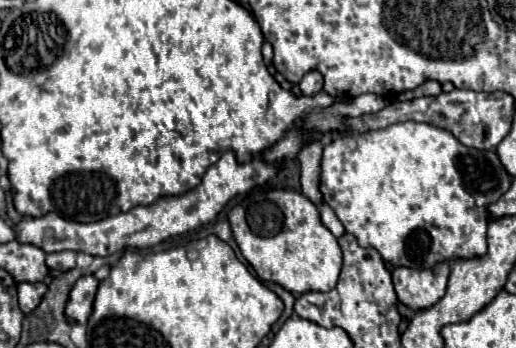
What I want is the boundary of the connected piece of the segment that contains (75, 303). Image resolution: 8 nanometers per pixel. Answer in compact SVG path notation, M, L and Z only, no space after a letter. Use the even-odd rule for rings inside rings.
M81 276L77 280L77 284L73 286L69 294L69 304L65 308L69 320L79 322L79 324L85 324L89 320L93 300L97 294L97 286L99 286L99 280L95 280L93 276Z

